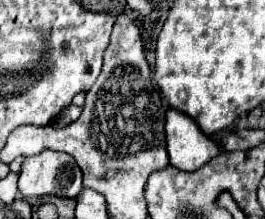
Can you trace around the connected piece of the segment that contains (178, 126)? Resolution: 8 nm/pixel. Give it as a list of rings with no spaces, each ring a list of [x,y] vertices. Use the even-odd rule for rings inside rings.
[[[174,109],[166,113],[166,143],[170,165],[182,171],[194,171],[222,153],[222,147],[204,135],[194,119]]]

